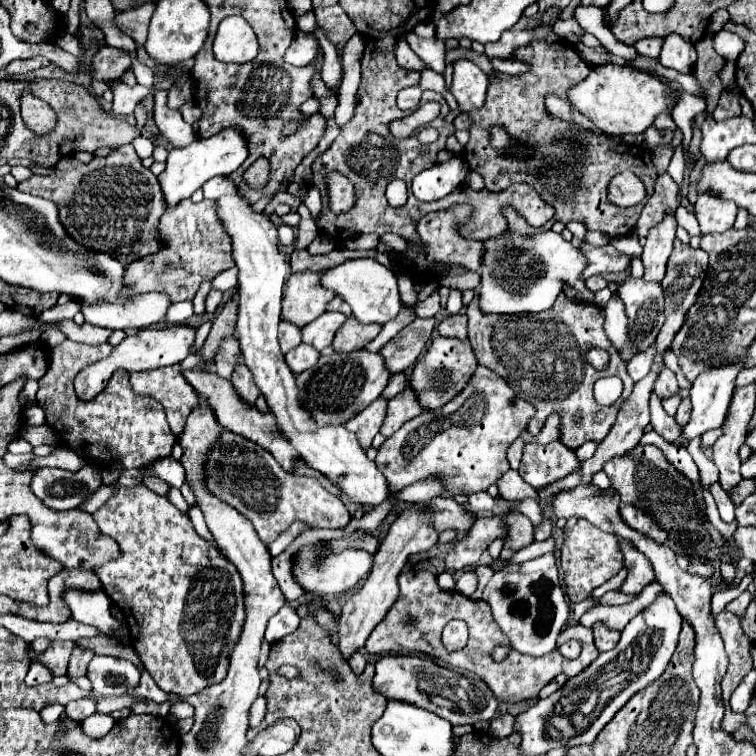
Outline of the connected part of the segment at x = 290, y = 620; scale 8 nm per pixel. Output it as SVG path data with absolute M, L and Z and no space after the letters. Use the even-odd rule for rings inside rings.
M291 605L281 607L279 613L269 619L269 625L267 625L267 631L265 631L265 641L275 643L281 637L295 632L299 627L300 621L296 609L293 609Z

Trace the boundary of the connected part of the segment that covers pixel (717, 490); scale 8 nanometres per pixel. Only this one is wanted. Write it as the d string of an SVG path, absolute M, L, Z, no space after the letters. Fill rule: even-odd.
M713 483L713 487L711 487L711 493L713 493L713 497L715 497L715 503L717 503L717 507L719 507L719 513L721 513L721 519L725 521L725 523L731 523L733 519L735 519L735 505L731 503L731 499L729 499L729 495L717 485L717 483Z

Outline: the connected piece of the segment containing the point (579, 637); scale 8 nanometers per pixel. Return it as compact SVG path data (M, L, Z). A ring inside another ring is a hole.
M403 571L399 575L399 597L385 615L385 619L375 627L375 631L369 635L365 649L375 655L387 655L387 653L411 653L411 651L421 651L429 653L453 667L471 671L479 675L489 689L495 693L499 701L505 703L519 703L525 699L535 699L539 691L553 681L559 673L565 673L567 677L575 677L581 671L585 671L597 657L599 651L595 647L593 631L583 627L583 625L573 625L561 631L559 635L559 645L575 639L581 643L581 653L577 659L565 659L559 651L551 651L551 655L543 657L531 657L523 655L515 649L509 651L509 655L497 663L491 653L495 647L507 645L507 637L495 627L495 621L491 617L491 609L487 607L485 601L471 601L469 597L463 597L459 593L449 593L443 591L437 585L437 577L431 571ZM451 619L463 619L469 625L469 641L461 651L447 651L443 641L441 641L441 631Z

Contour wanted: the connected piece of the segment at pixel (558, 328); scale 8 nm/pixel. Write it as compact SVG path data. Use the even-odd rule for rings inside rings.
M479 293L467 307L469 317L469 341L475 349L477 361L497 375L501 375L511 389L525 401L533 403L537 413L531 419L527 431L537 435L549 413L561 413L561 441L577 449L583 443L595 439L603 441L607 431L613 427L615 417L623 401L633 391L633 379L625 369L625 361L613 349L611 341L603 331L605 313L601 307L585 301L569 301L565 293L559 293L551 309L541 313L521 313L521 315L489 315L479 307ZM599 347L609 353L609 365L597 371L587 363L587 351ZM617 375L623 381L623 395L615 405L603 407L593 397L593 385L601 377Z

